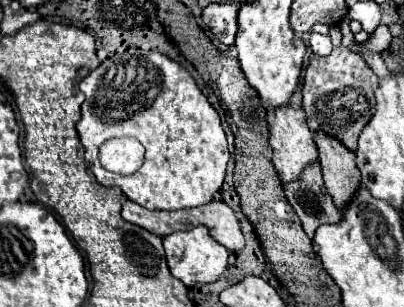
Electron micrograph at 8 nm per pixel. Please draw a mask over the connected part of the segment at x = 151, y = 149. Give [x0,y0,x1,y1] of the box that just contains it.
[78,50,230,210]

